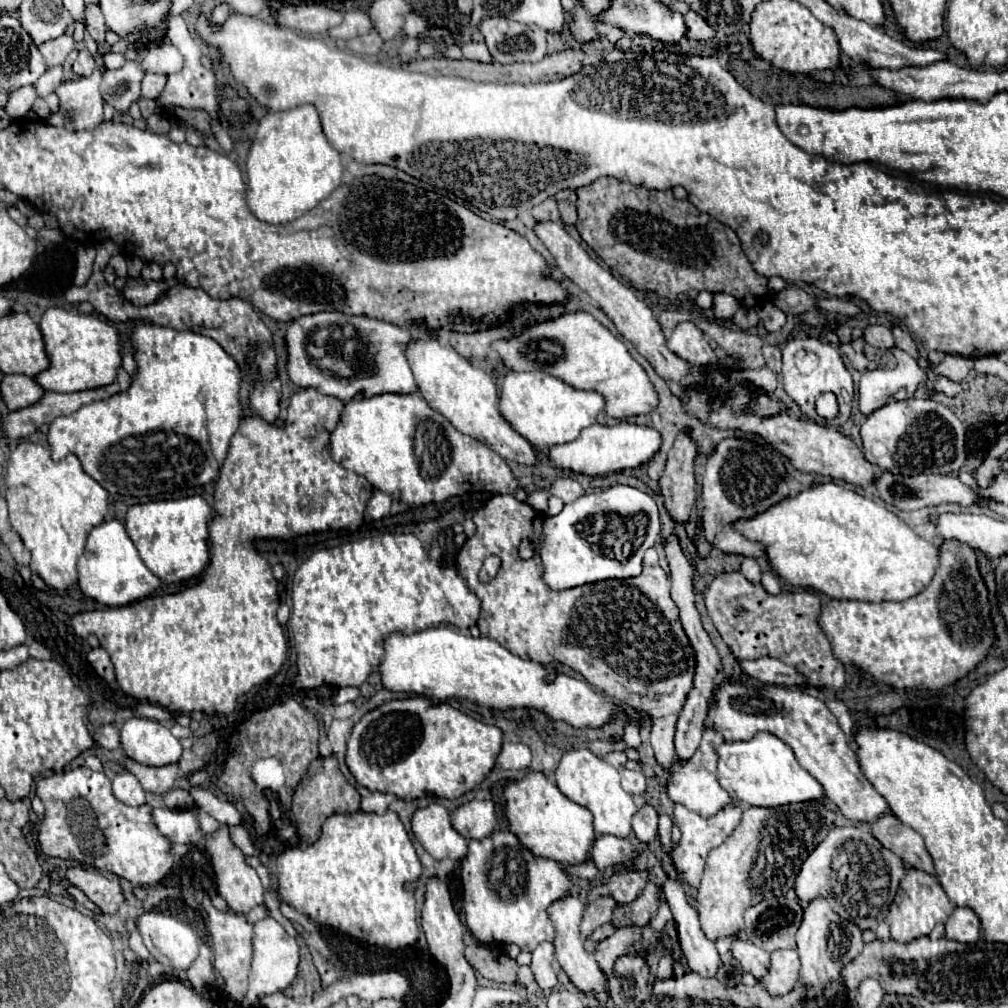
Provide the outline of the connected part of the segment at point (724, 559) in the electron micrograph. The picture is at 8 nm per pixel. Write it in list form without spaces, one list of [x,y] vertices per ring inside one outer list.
[[[692,545],[686,547],[686,557],[694,567],[694,589],[698,593],[704,593],[706,587],[712,583],[714,577],[726,573],[726,571],[738,571],[742,563],[742,555],[728,555],[720,549],[712,549],[706,559],[702,559]]]

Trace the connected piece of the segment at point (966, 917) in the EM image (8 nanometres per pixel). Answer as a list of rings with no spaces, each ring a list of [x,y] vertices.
[[[956,907],[950,919],[946,921],[946,937],[960,943],[980,941],[980,921],[978,915],[968,907]]]

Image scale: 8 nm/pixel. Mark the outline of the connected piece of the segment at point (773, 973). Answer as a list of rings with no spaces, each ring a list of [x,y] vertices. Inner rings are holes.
[[[778,949],[770,955],[770,969],[762,979],[758,979],[758,983],[772,997],[786,995],[798,983],[798,969],[800,969],[800,959],[798,959],[796,951],[794,949]]]

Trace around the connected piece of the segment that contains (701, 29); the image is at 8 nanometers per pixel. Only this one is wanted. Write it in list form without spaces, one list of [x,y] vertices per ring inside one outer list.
[[[688,11],[684,17],[686,17],[686,23],[688,23],[688,37],[690,37],[690,39],[709,41],[715,38],[721,40],[728,38],[722,32],[712,29],[712,27],[706,23],[706,19],[700,17],[696,11]]]

